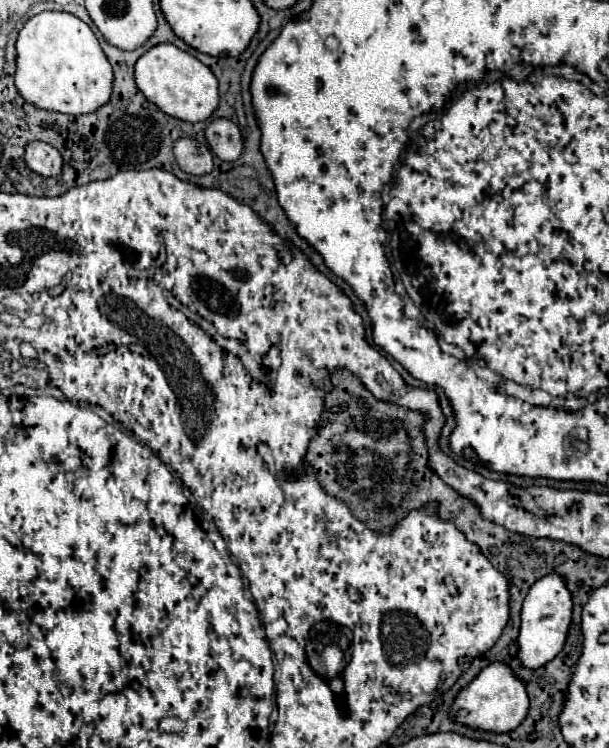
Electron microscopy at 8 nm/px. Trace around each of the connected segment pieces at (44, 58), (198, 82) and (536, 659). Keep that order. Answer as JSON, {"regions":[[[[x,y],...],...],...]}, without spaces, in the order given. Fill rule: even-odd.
{"regions":[[[[41,12],[19,32],[15,84],[19,94],[37,108],[75,116],[89,114],[109,102],[113,66],[89,24],[69,12]]],[[[157,44],[145,52],[135,66],[135,80],[143,96],[157,104],[165,114],[185,122],[207,120],[219,106],[219,82],[209,66],[199,62],[175,44]]],[[[551,572],[541,580],[537,580],[531,586],[521,610],[521,630],[517,642],[519,642],[519,660],[523,662],[523,666],[539,668],[549,660],[553,660],[565,644],[571,618],[573,618],[573,600],[565,578]]]]}

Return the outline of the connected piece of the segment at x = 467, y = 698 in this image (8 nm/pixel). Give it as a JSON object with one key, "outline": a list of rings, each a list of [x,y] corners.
{"outline":[[[491,662],[487,664],[479,676],[459,692],[451,706],[451,716],[471,728],[487,730],[487,732],[511,732],[517,728],[529,710],[529,696],[525,690],[525,680],[517,678],[509,664]]]}

